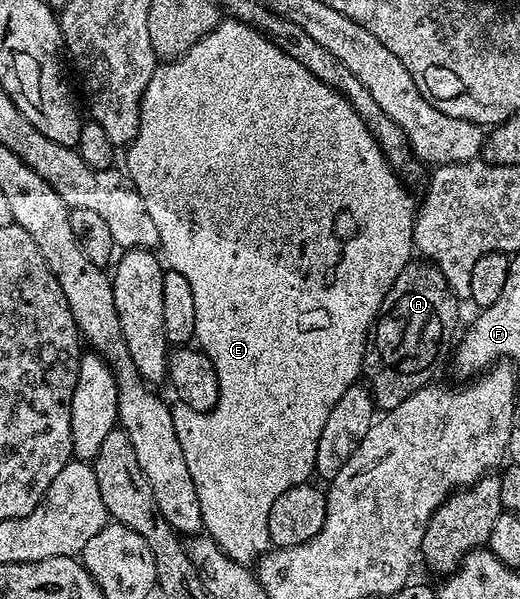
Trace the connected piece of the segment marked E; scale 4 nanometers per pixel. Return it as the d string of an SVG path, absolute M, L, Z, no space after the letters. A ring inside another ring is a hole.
M230 17L224 18L207 36L201 37L191 49L179 58L156 66L153 77L149 81L141 101L139 136L131 142L130 147L126 148L125 155L127 155L126 174L131 176L137 193L141 193L141 201L145 201L145 209L149 209L149 217L153 217L153 225L157 225L159 247L161 248L161 255L165 260L166 266L170 270L181 273L181 277L185 277L185 281L189 281L189 289L193 289L193 313L195 314L194 342L197 344L198 350L207 356L208 361L211 362L212 369L215 370L217 375L219 396L217 397L217 405L213 410L198 411L197 409L189 409L189 405L181 402L176 402L171 407L173 429L177 429L177 441L181 441L181 449L185 453L185 461L189 464L189 473L193 476L193 485L197 487L197 501L201 503L203 531L210 535L213 541L217 541L217 545L221 545L221 549L233 561L244 565L251 565L258 560L260 555L267 554L272 546L269 537L268 520L273 501L276 501L277 497L281 496L281 493L291 486L306 483L316 474L315 458L317 457L317 445L321 438L321 431L325 426L325 421L328 420L333 405L336 405L337 401L341 400L341 395L351 385L356 384L356 381L360 378L363 369L363 350L367 344L367 337L371 334L371 325L381 309L381 301L385 301L385 293L389 293L391 286L403 275L405 267L408 263L412 262L417 203L416 200L415 203L411 200L410 193L403 188L402 181L395 176L398 175L396 168L392 167L386 157L383 156L383 151L379 147L378 141L371 136L371 131L365 125L365 121L361 121L361 117L355 112L353 105L349 105L346 97L339 94L338 91L334 91L329 85L325 85L317 77L313 77L313 73L309 73L309 69L305 69L305 65L293 61L293 57L289 57L289 53L281 50L275 42L262 35L256 27L251 26L250 23L240 23L239 20Z

